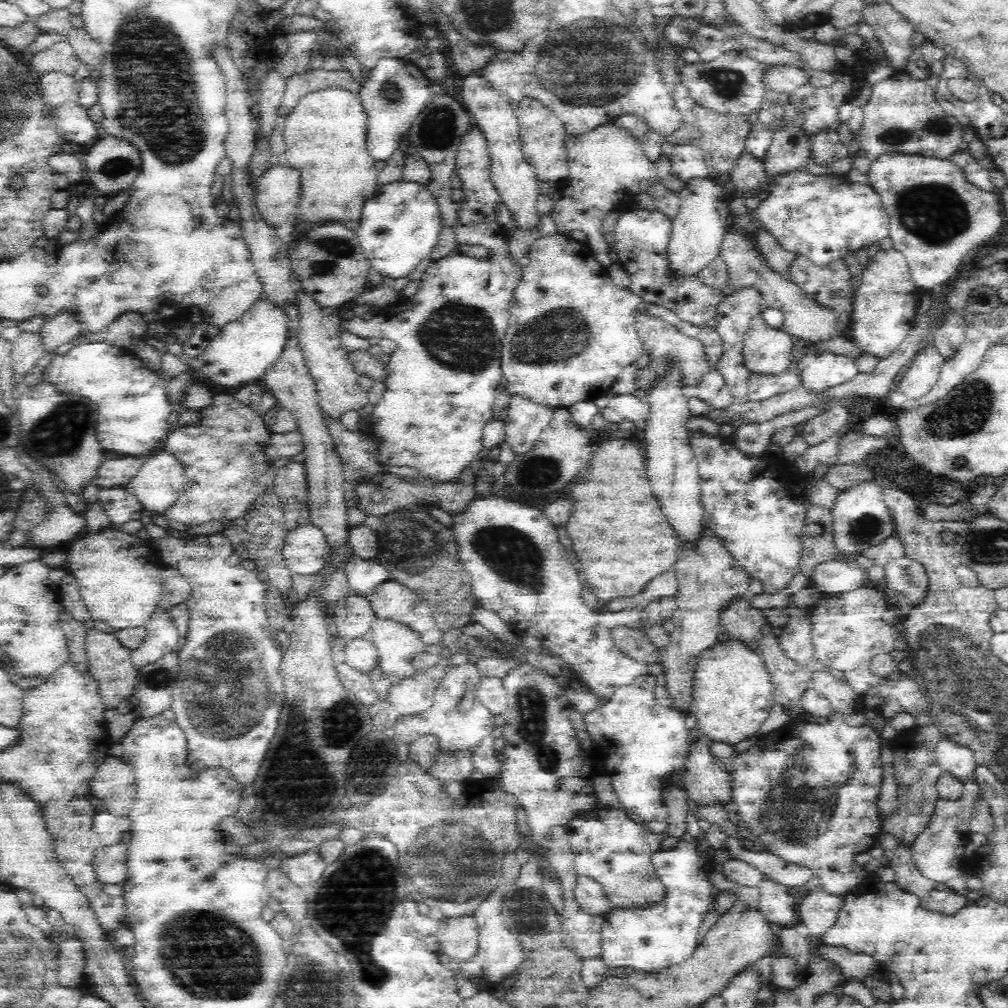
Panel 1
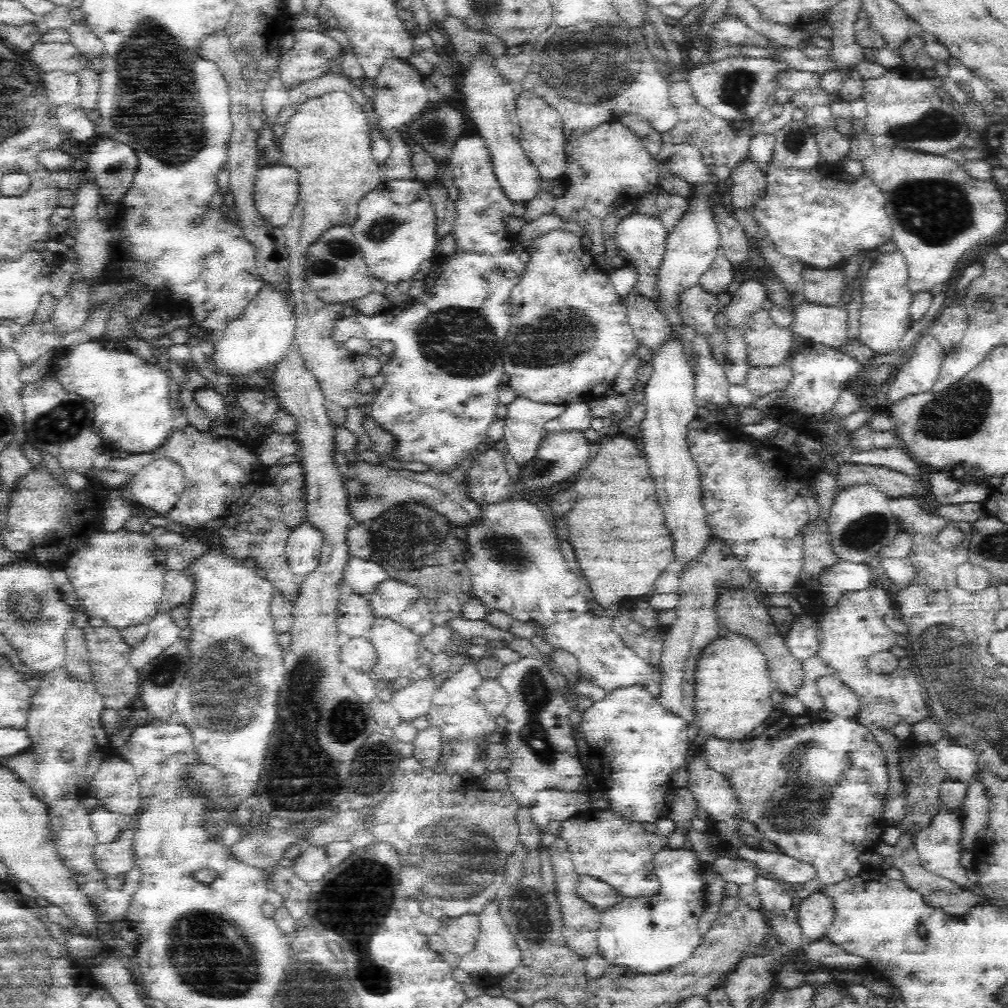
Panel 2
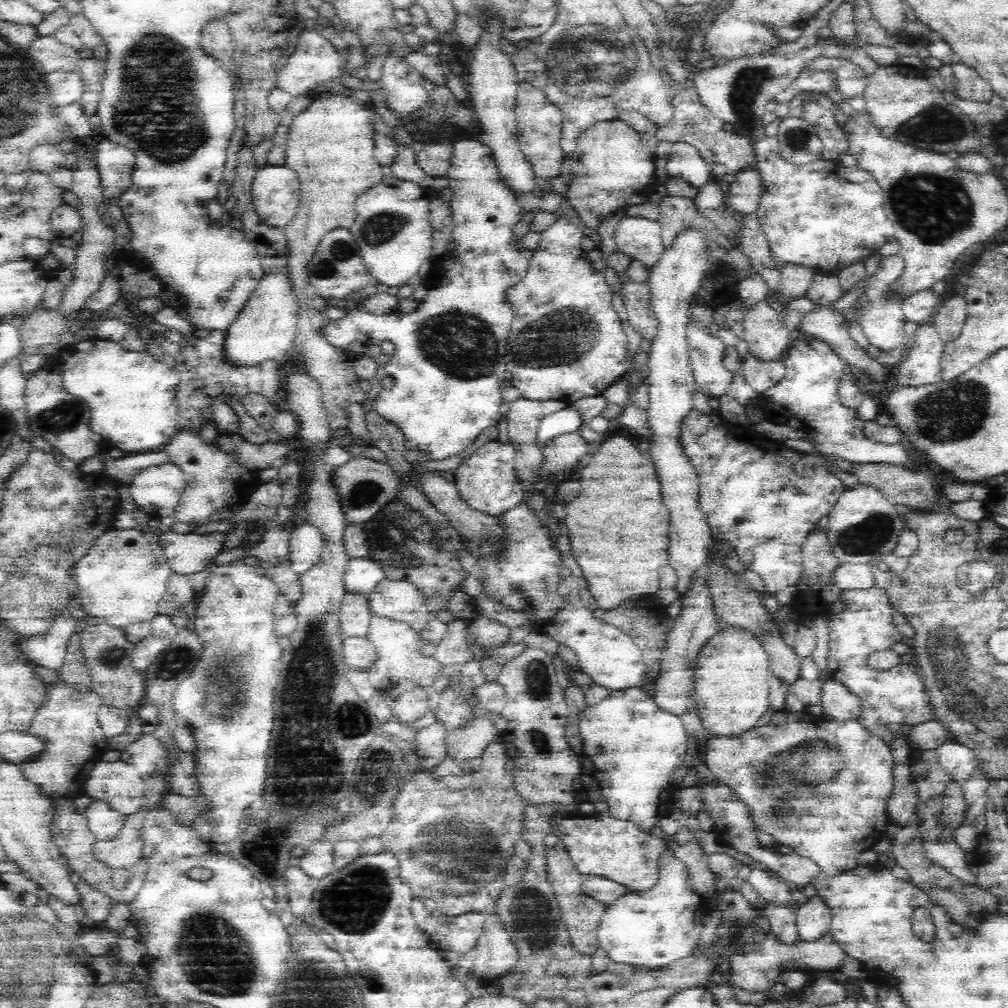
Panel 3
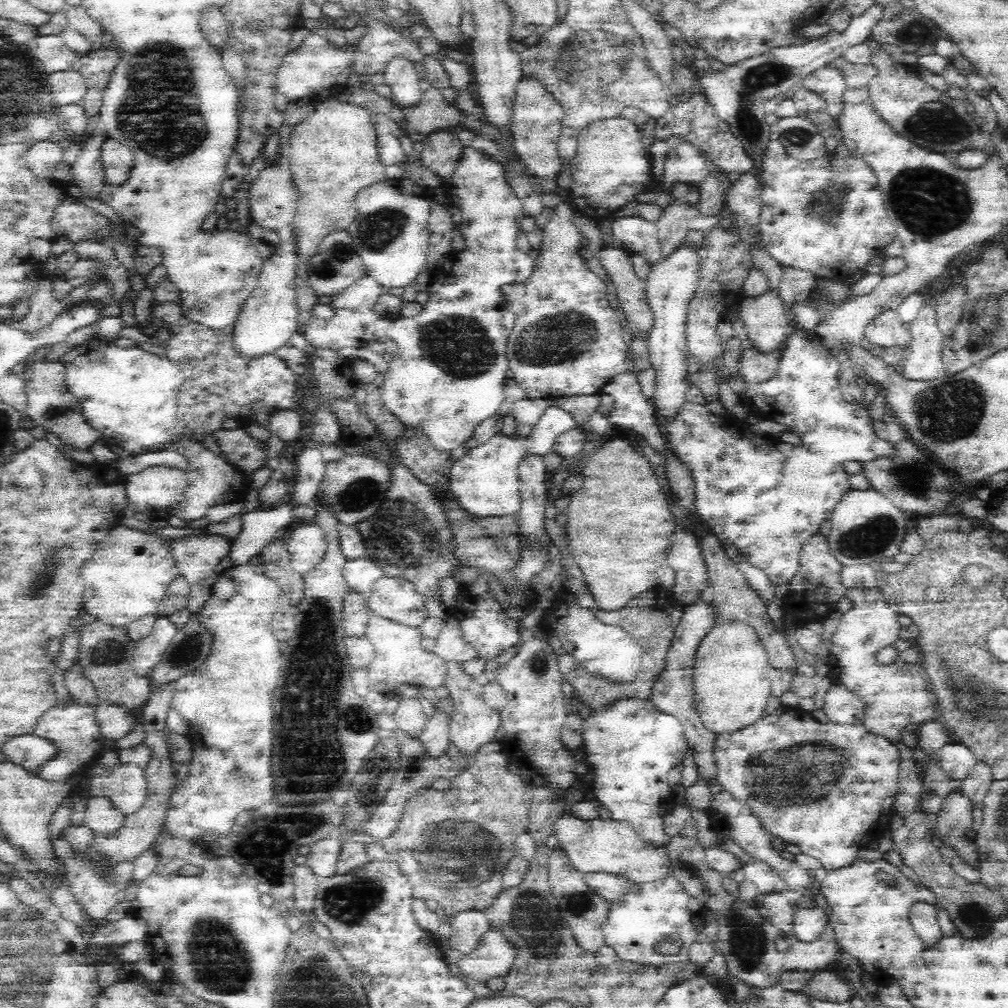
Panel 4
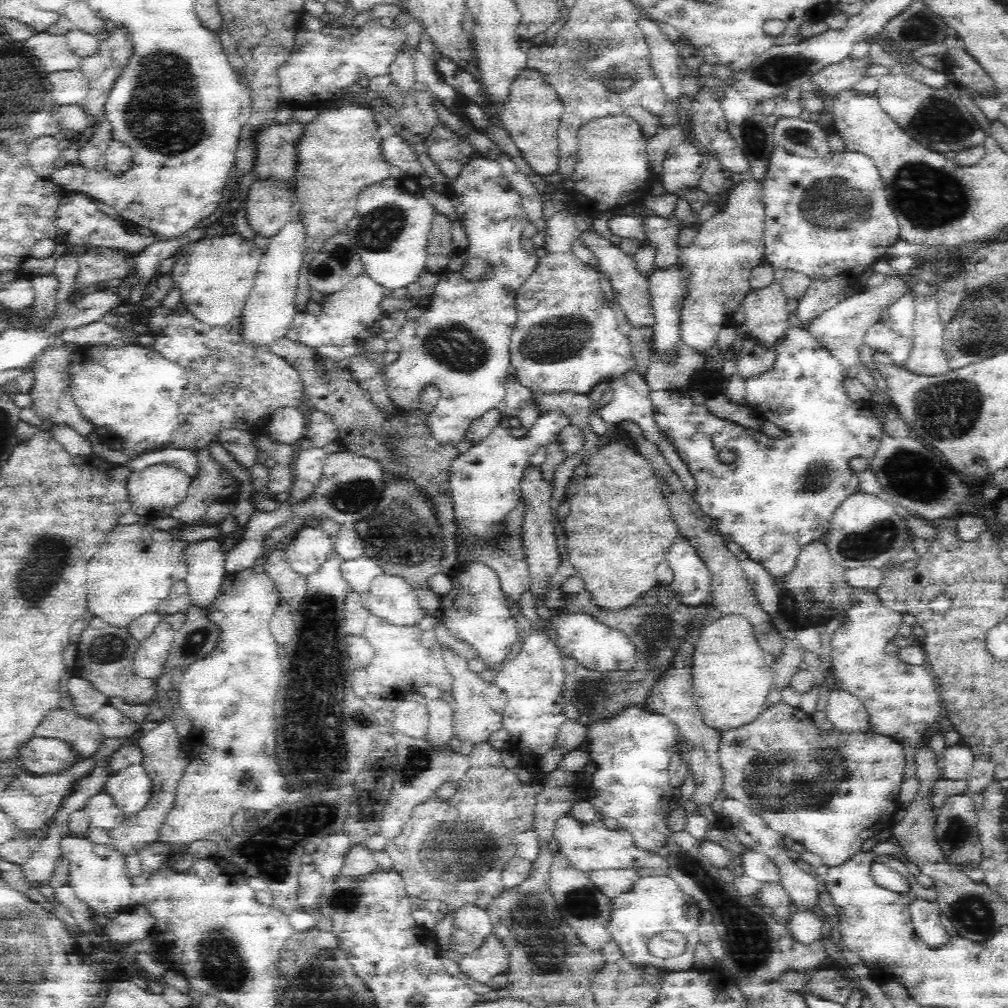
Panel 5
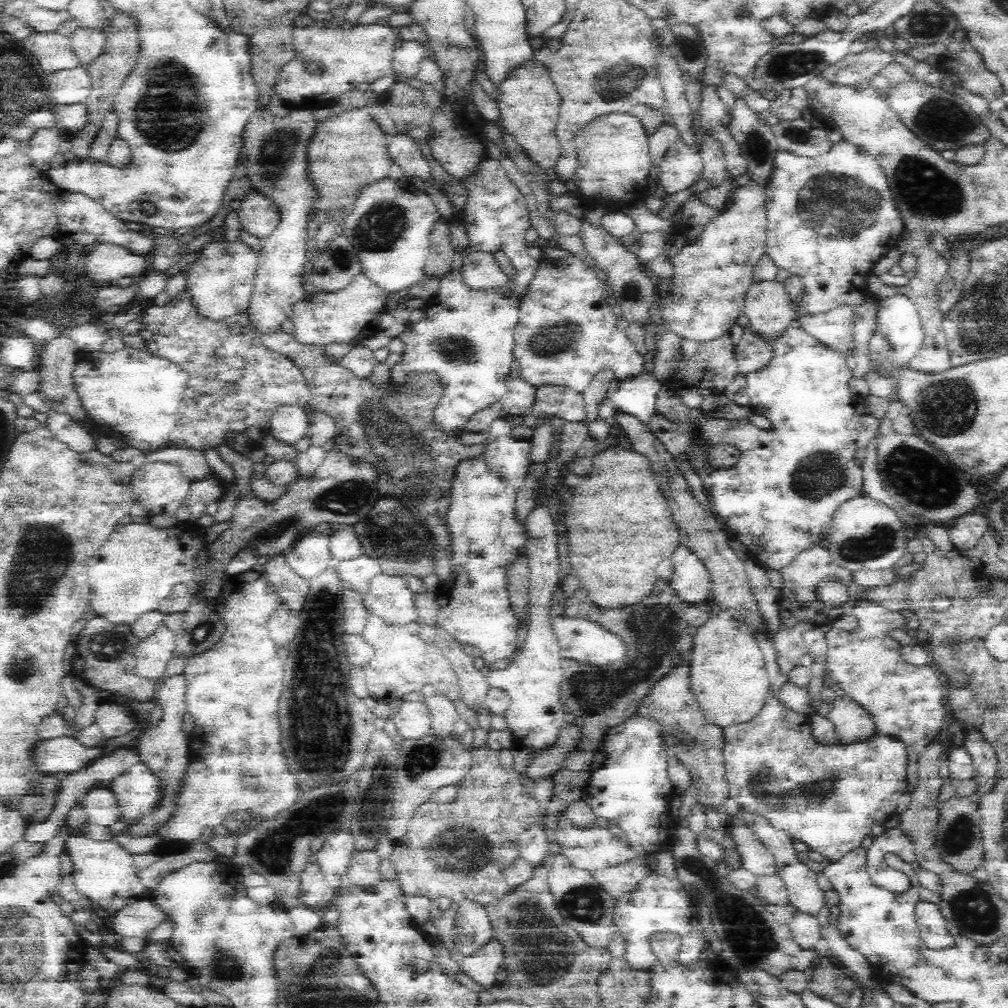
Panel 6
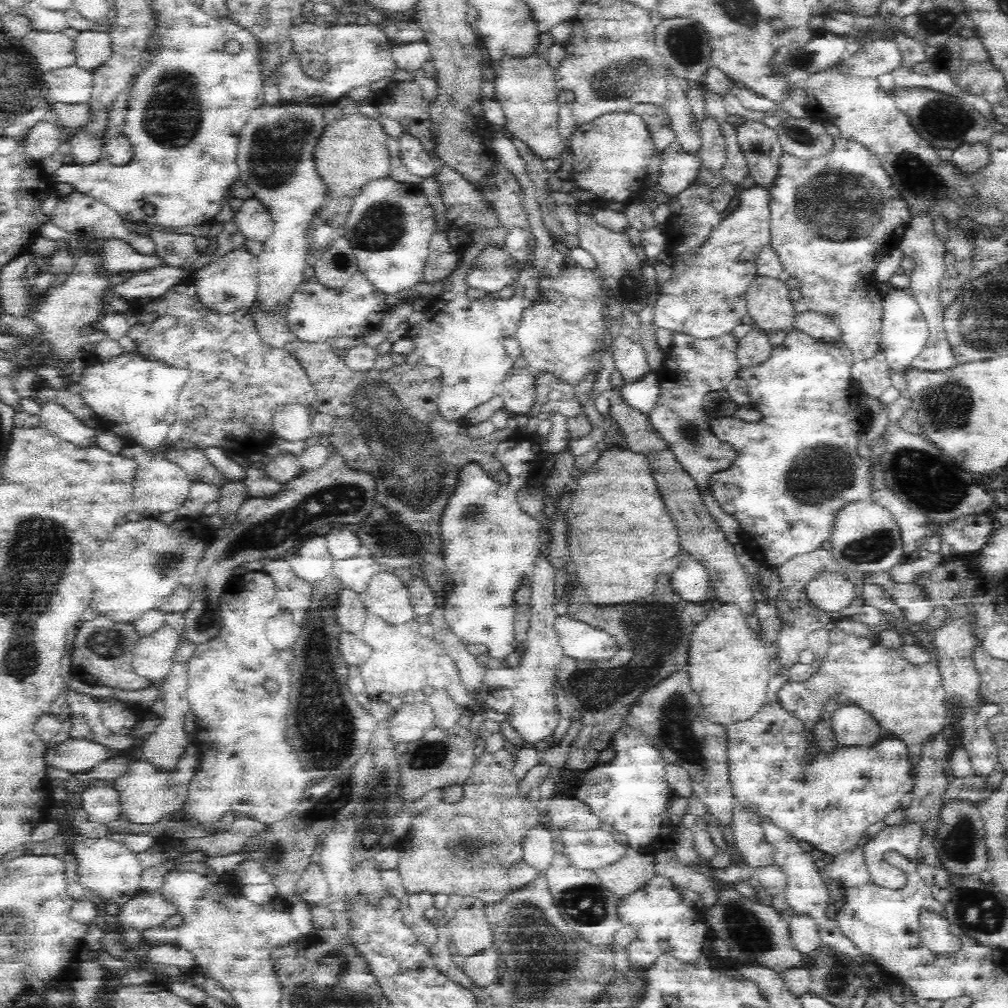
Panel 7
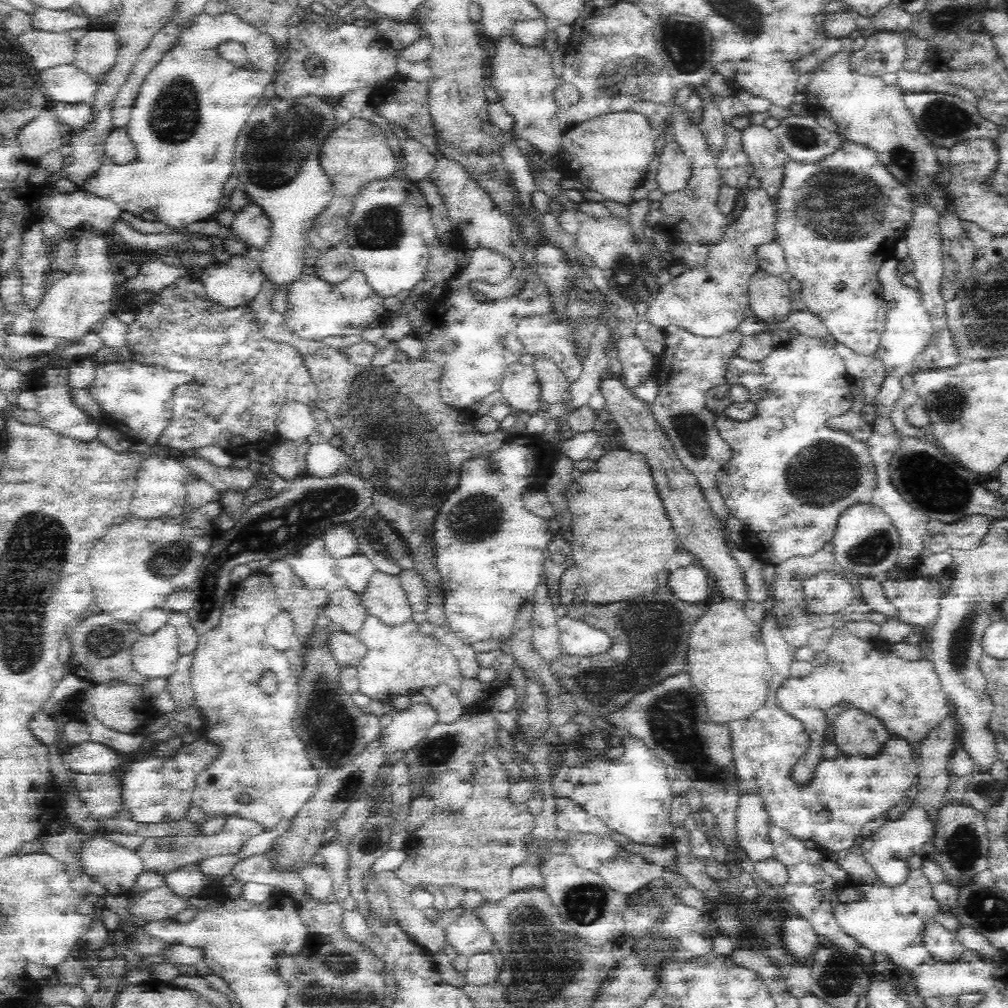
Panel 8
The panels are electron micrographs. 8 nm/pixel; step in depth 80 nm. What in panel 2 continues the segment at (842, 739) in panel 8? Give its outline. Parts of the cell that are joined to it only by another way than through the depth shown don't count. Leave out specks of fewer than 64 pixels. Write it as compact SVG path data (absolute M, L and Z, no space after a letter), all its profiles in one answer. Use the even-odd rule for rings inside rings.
M824 676L816 681L824 700L824 717L856 717L860 710L859 699L835 676Z

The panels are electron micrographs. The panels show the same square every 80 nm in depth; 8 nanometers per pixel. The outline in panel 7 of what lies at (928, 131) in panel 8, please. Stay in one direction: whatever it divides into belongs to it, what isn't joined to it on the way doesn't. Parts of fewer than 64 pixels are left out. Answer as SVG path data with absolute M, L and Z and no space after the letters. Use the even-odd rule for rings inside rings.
M896 87L894 95L896 95L898 109L902 109L908 115L917 133L937 150L952 148L954 151L958 146L966 143L988 143L996 133L992 121L986 119L980 111L976 110L976 107L964 102L961 98L927 88Z

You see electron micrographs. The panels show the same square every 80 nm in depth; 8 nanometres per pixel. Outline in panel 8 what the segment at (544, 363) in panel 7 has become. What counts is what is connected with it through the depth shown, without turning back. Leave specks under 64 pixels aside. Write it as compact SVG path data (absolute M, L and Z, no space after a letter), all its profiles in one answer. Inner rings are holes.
M555 312L546 314L545 317L522 318L517 324L517 335L524 347L524 352L531 354L533 358L538 355L546 355L546 357L552 358L558 364L562 373L566 375L568 382L573 383L581 375L582 360L579 360L575 355L575 344L571 341L571 334L566 322L567 316L557 318ZM635 334L618 340L617 358L622 365L622 381L631 389L638 389L652 377L654 355L645 348Z

